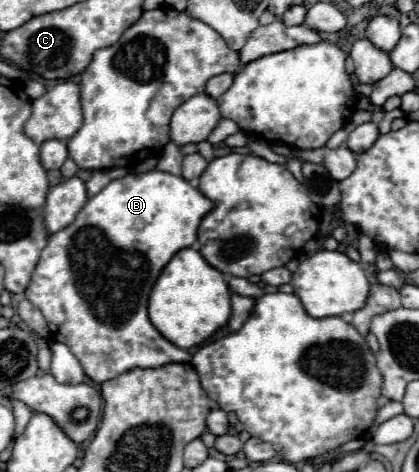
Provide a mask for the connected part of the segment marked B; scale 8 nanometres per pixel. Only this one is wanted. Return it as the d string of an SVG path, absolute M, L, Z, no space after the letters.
M151 170L111 180L99 194L87 200L71 226L51 234L41 252L39 264L33 270L25 296L45 316L51 340L65 342L93 382L101 384L113 380L131 368L159 368L171 362L191 362L191 354L187 350L173 346L151 324L147 316L147 302L151 288L167 262L179 250L197 242L201 218L205 218L211 208L213 202L193 188L183 176Z

